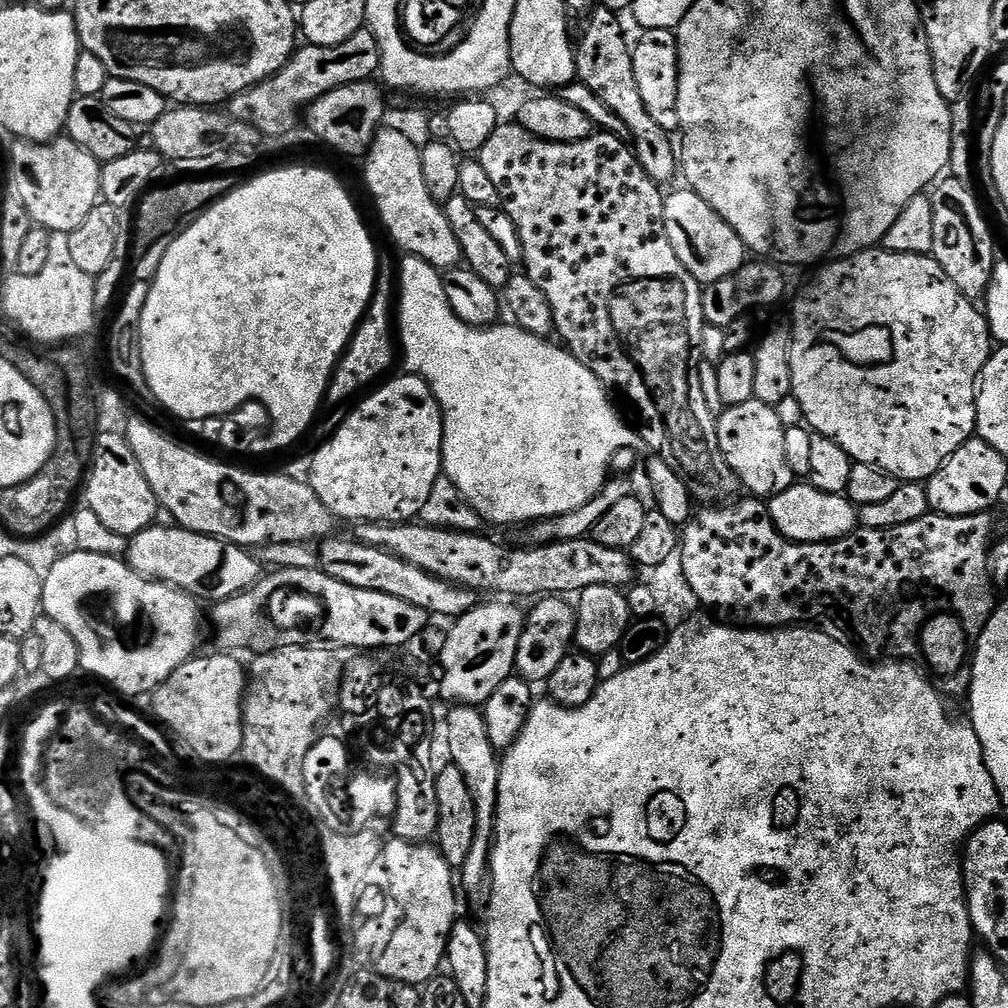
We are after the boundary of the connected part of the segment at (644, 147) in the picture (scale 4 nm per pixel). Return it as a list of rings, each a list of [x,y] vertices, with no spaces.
[[[597,6],[583,25],[584,33],[575,45],[576,80],[590,86],[622,122],[626,122],[631,147],[634,149],[642,170],[653,182],[667,186],[678,176],[678,148],[672,145],[673,137],[646,110],[634,79],[634,62],[630,40],[624,37],[624,28],[620,25],[621,17],[603,6]]]

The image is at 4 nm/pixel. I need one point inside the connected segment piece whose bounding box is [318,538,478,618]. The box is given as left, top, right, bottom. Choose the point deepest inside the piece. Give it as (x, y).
(369, 568)

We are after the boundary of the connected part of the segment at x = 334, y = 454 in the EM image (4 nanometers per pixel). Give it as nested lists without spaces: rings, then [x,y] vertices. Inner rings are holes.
[[[403,375],[397,380],[384,382],[389,384],[381,383],[373,396],[365,395],[365,400],[341,422],[340,429],[312,456],[312,489],[318,498],[322,498],[322,506],[326,506],[337,521],[352,520],[356,524],[407,524],[415,521],[430,497],[434,482],[442,474],[444,412],[421,376]]]

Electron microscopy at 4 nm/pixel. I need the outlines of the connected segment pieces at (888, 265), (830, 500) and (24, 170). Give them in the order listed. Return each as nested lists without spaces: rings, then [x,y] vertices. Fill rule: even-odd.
[[[877,246],[824,267],[828,266],[829,268],[822,269],[813,278],[812,285],[797,298],[796,305],[792,308],[792,320],[790,319],[792,395],[798,398],[798,406],[802,406],[804,424],[815,435],[838,442],[838,446],[842,446],[842,450],[846,450],[848,457],[857,464],[880,468],[901,482],[926,482],[948,461],[954,450],[958,450],[958,446],[973,439],[976,430],[976,393],[980,376],[994,351],[987,315],[973,301],[965,298],[962,290],[958,290],[958,286],[954,286],[950,278],[946,278],[946,270],[942,270],[942,266],[938,266],[938,262],[932,259],[931,255],[894,254],[887,252],[882,246]]]
[[[793,482],[782,494],[767,501],[774,526],[796,544],[826,544],[851,536],[858,527],[858,508],[839,492],[823,492],[811,482]]]
[[[57,138],[51,142],[17,139],[8,156],[7,183],[14,183],[20,200],[33,225],[46,228],[49,232],[73,232],[86,222],[90,210],[101,203],[101,161],[94,158],[78,142]]]

